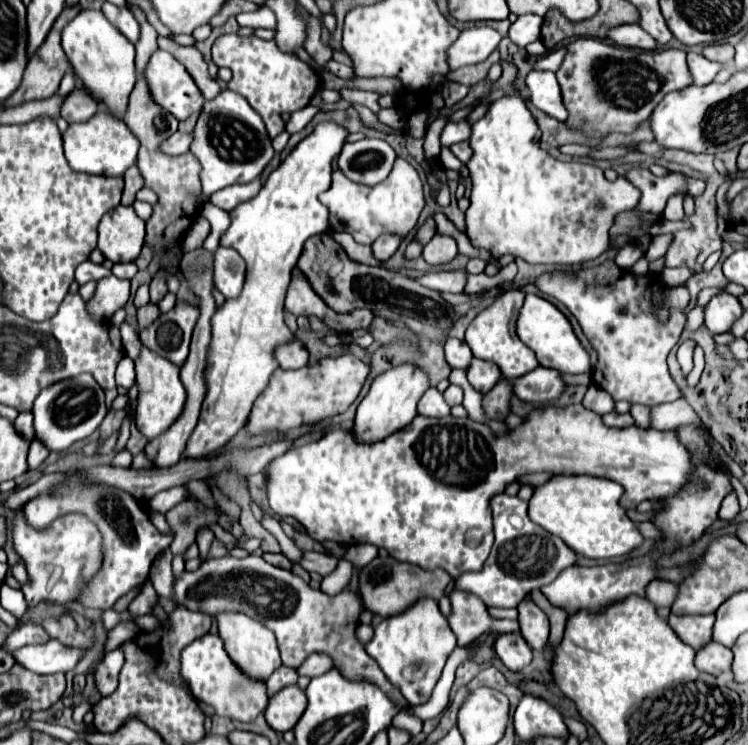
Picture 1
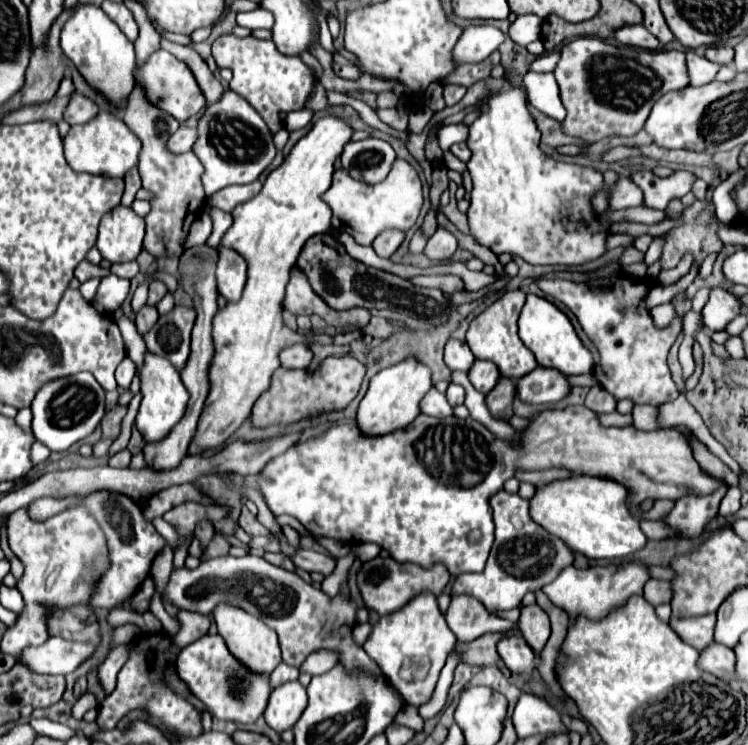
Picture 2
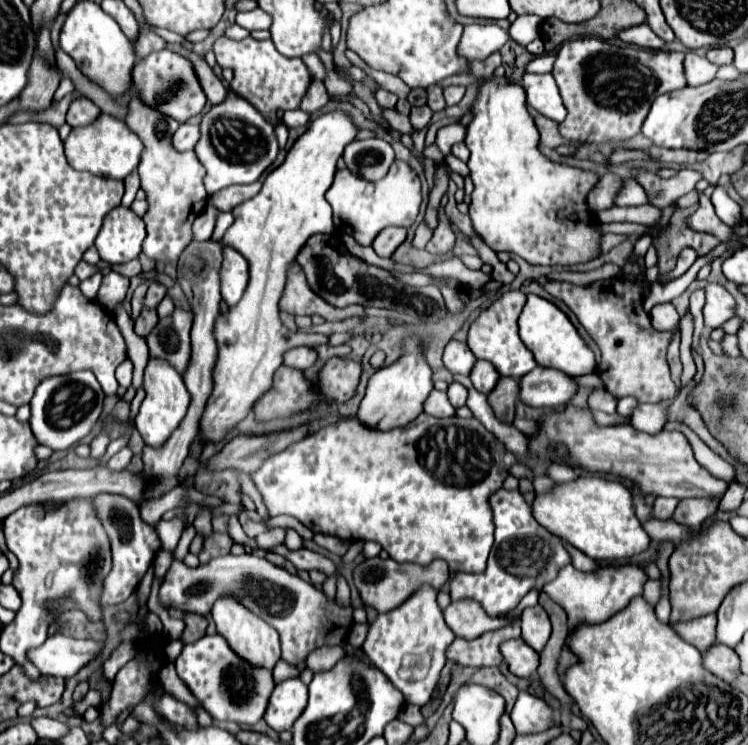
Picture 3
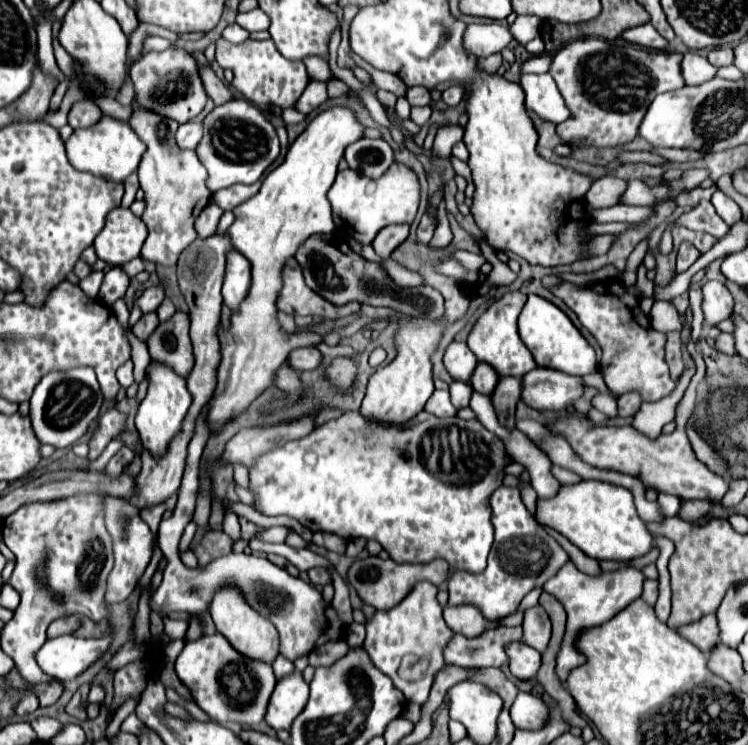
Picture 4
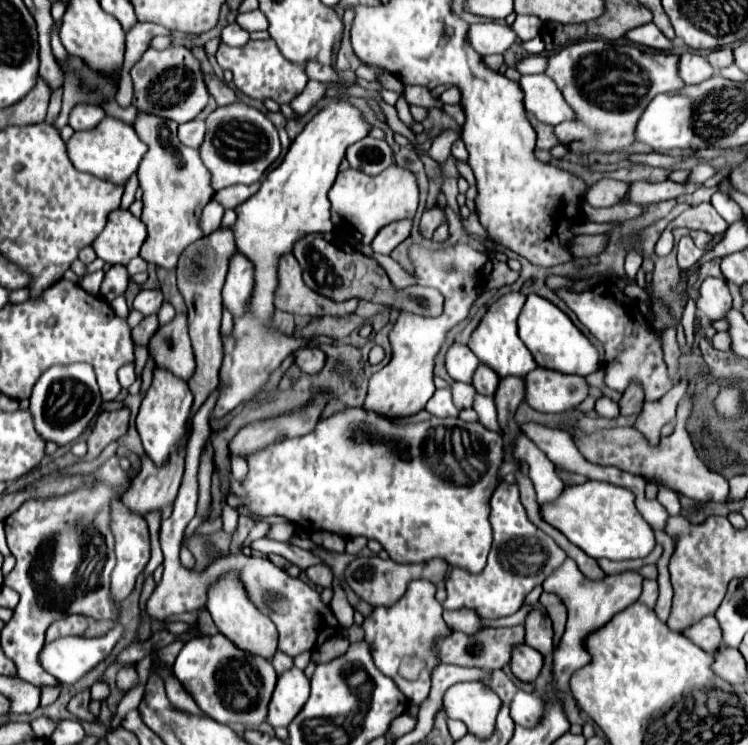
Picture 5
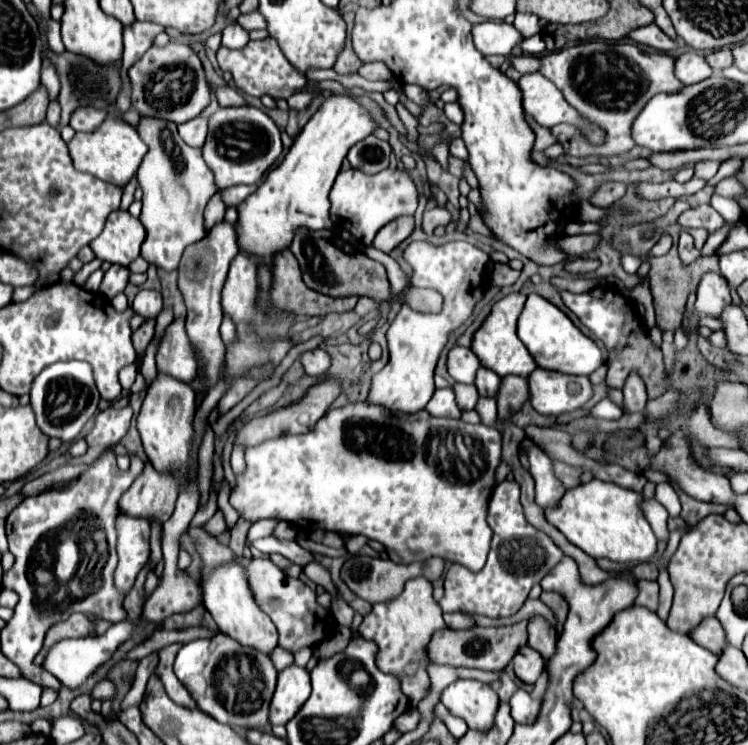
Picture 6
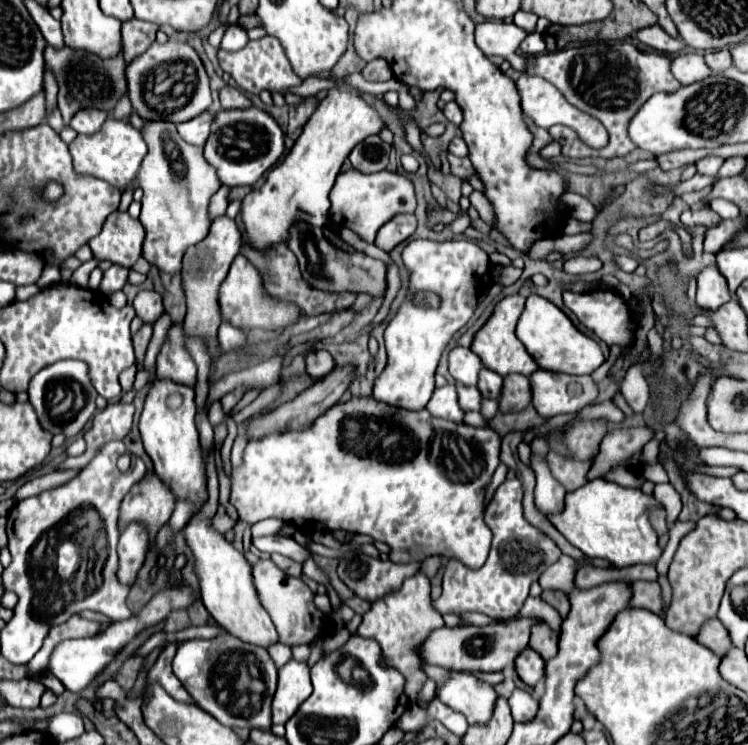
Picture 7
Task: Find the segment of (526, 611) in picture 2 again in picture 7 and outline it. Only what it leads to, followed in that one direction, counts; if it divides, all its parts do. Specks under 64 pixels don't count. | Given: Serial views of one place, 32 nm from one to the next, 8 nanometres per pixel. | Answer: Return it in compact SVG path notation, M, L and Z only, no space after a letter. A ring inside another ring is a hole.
M538 624L532 628L532 640L530 648L536 650L544 660L550 660L558 654L558 634L548 628L548 624Z

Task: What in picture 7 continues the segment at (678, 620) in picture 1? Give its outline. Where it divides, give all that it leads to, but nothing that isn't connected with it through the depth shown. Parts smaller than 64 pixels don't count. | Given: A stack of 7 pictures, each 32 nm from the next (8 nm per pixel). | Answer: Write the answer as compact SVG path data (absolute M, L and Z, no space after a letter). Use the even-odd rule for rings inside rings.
M718 618L704 624L704 632L700 632L700 636L696 636L696 640L700 644L708 646L712 652L716 652L720 658L726 656L728 650L732 648L732 640L728 636L728 630L724 628L724 624Z

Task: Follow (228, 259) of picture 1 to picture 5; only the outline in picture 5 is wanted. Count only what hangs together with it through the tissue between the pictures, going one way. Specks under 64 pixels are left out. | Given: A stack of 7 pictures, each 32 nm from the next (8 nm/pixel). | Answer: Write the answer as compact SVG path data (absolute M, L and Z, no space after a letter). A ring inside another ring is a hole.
M240 252L232 256L228 266L226 284L222 289L223 307L234 316L240 318L248 312L248 302L254 292L254 264Z

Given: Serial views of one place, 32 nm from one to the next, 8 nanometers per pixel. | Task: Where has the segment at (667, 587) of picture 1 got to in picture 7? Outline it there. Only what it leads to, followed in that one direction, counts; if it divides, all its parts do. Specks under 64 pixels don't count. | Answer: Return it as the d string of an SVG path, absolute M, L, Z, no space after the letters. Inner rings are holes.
M630 582L630 594L628 608L644 608L658 616L664 612L664 600L658 582Z

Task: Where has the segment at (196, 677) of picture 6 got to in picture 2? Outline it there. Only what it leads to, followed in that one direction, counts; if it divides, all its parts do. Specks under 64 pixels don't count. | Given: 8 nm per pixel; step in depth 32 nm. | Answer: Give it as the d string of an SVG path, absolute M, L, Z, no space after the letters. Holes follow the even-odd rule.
M202 636L200 640L188 644L180 650L176 660L178 676L188 684L190 692L202 700L208 712L220 720L232 720L242 724L256 722L268 704L272 686L268 674L254 674L250 672L232 652L228 650L222 636Z

